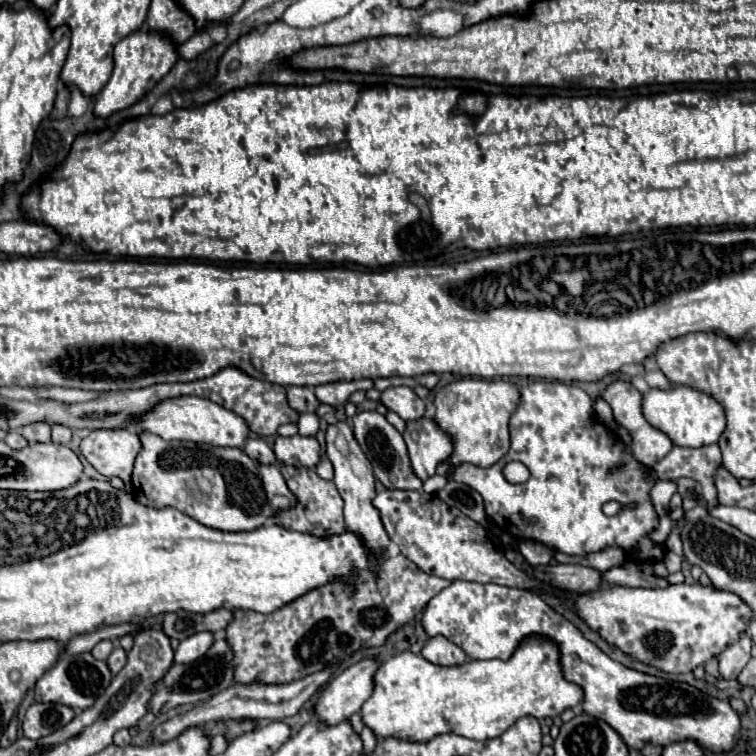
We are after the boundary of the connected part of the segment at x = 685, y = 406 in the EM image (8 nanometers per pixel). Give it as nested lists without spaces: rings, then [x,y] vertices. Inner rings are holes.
[[[674,385],[668,391],[650,389],[648,393],[644,393],[644,419],[648,419],[652,427],[664,431],[678,447],[712,445],[720,439],[726,423],[724,409],[716,399],[684,385]]]

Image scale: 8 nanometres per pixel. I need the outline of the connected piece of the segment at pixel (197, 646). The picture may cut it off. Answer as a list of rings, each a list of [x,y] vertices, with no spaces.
[[[202,631],[196,635],[190,635],[188,639],[180,641],[176,653],[174,653],[174,661],[176,663],[192,663],[198,657],[202,657],[210,645],[214,643],[214,635],[210,631]]]

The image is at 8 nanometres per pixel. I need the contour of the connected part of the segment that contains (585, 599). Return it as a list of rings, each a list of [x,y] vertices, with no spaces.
[[[672,585],[666,589],[632,589],[632,587],[600,587],[594,593],[588,595],[570,595],[576,603],[578,615],[588,623],[588,627],[602,635],[608,643],[620,647],[624,653],[630,653],[632,657],[654,665],[660,671],[666,673],[686,673],[694,671],[698,665],[708,663],[714,655],[724,651],[724,647],[732,641],[736,641],[742,633],[746,633],[748,619],[752,617],[750,609],[742,603],[740,597],[728,591],[718,591],[714,587],[702,587],[702,585]]]

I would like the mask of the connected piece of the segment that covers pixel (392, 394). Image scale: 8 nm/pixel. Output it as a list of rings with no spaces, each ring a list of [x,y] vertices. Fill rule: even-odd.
[[[388,387],[382,391],[380,397],[382,405],[386,405],[390,411],[400,415],[404,421],[420,419],[426,411],[422,399],[410,389],[410,387]]]

